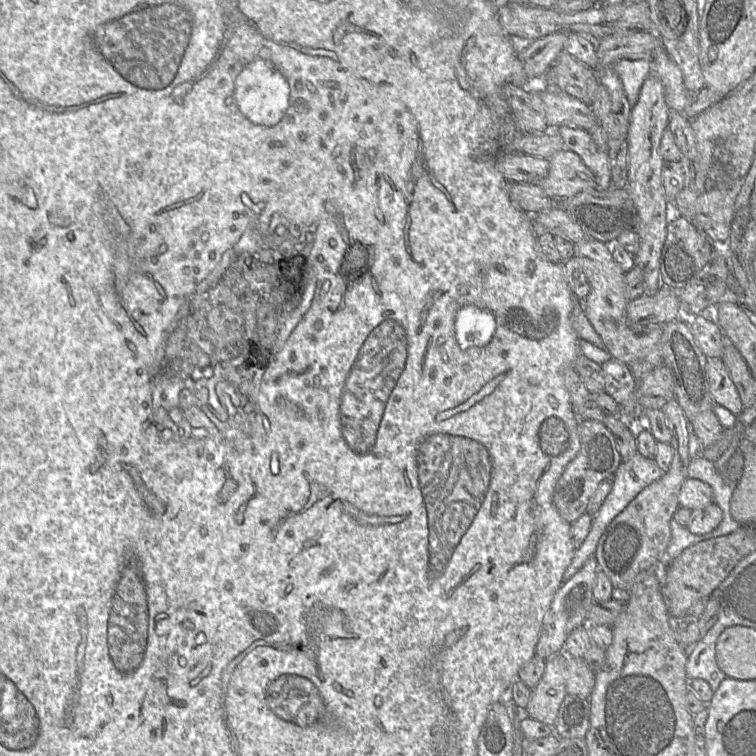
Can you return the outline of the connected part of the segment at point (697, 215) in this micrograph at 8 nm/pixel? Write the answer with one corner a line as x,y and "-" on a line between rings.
684,189
671,207
701,230
711,242
725,241
731,232
734,204
739,190
705,191
700,195

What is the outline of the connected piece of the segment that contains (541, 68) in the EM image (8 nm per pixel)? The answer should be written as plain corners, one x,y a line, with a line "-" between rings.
555,32
533,41
518,53
528,78
544,76
556,57
564,51
568,32

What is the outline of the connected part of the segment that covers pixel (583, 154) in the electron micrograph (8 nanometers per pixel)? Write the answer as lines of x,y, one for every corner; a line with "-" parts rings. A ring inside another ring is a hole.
565,125
555,130
563,141
564,149
577,154
593,173
598,189
611,188
609,156
596,145
590,134
584,129

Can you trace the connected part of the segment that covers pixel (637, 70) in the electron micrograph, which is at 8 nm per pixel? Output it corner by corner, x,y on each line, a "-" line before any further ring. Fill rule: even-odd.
622,59
613,65
631,108
637,103
641,86
650,75
650,62

